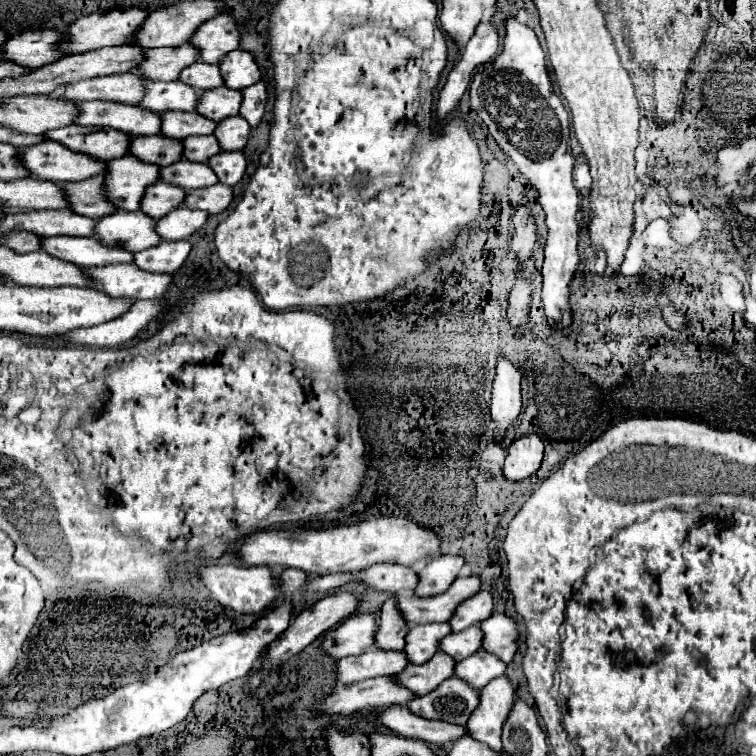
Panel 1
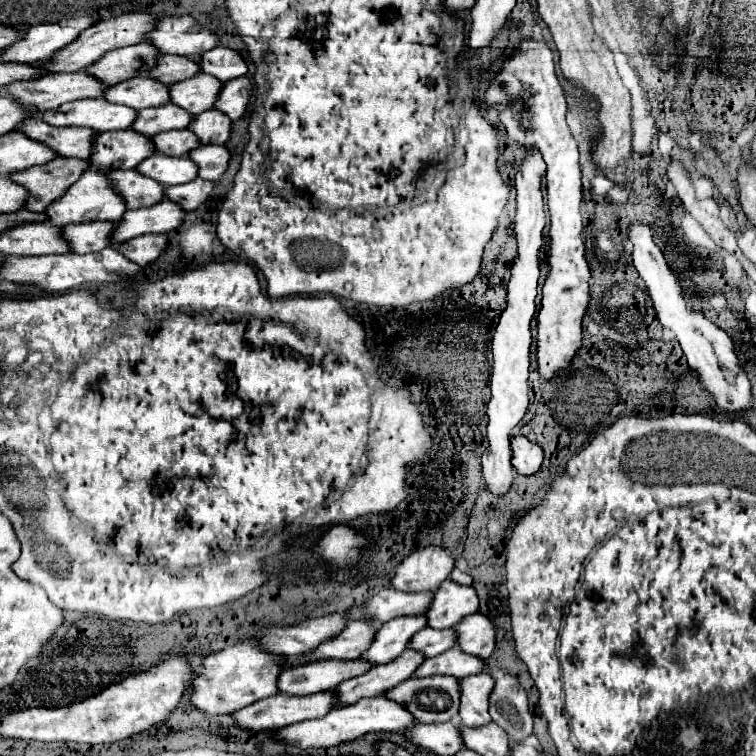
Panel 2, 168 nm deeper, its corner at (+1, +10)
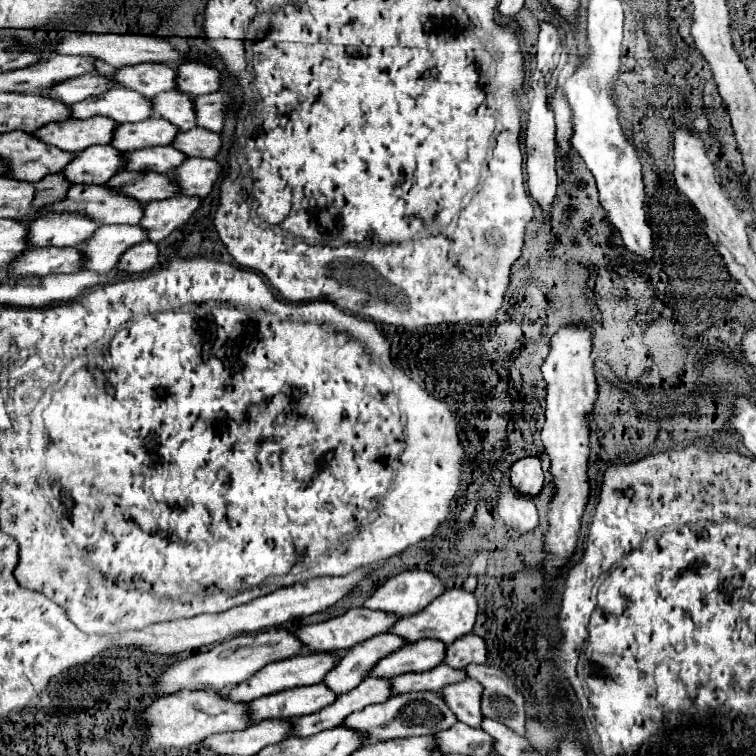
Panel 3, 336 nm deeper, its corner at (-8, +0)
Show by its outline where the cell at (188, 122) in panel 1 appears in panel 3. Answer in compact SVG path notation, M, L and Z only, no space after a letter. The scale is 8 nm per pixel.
M148 118L136 124L120 124L114 132L112 146L122 152L172 144L180 130L164 118Z

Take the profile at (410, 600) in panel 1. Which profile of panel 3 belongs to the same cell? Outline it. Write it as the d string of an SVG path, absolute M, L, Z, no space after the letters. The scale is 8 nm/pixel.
M352 608L342 616L330 618L326 622L320 624L310 624L310 626L302 626L298 630L294 630L294 634L304 642L304 646L308 650L328 650L328 652L336 652L336 650L346 650L352 648L352 644L360 644L362 640L370 640L376 634L384 634L390 632L392 626L396 624L398 616L390 614L390 612L380 612L380 610L368 610L368 608Z

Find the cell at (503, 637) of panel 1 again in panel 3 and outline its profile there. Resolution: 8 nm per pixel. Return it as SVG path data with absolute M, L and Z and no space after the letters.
M468 634L448 644L444 662L452 668L466 668L468 664L486 664L486 658L488 650L484 638L480 638L478 634Z

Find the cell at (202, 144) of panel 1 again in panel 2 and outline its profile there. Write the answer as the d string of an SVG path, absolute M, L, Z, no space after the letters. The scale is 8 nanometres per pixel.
M185 128L155 134L155 138L151 138L151 142L153 142L155 154L165 154L165 156L187 156L189 150L199 146L197 136Z

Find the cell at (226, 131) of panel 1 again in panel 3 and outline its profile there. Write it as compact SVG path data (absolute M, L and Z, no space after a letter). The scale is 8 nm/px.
M192 128L188 132L180 132L172 146L180 148L188 156L198 158L216 158L222 148L222 138L216 132L206 132L206 128Z

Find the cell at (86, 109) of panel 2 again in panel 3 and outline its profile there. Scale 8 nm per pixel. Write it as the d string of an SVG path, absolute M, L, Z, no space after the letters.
M92 116L88 120L72 118L64 122L52 122L34 134L52 146L58 146L60 150L78 154L94 144L110 144L112 132L116 132L116 120L106 116Z

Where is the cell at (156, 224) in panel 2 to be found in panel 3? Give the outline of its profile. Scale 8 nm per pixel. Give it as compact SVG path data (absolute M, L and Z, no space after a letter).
M140 224L100 226L100 230L92 236L92 240L88 240L82 246L84 256L86 256L84 268L92 268L94 272L108 272L116 268L120 256L128 248L146 240L148 240L148 232L144 232Z

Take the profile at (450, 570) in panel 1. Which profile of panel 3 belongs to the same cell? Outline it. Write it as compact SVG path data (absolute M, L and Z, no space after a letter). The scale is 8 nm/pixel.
M406 570L386 580L368 600L366 608L410 616L424 610L436 596L446 592L444 582L430 570Z

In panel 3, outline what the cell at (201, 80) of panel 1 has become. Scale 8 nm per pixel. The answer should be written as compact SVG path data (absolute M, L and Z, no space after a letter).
M150 62L120 68L114 74L114 78L122 86L140 92L146 98L154 98L160 92L174 90L176 88L176 76L178 76L176 68L172 68L168 64L150 64Z

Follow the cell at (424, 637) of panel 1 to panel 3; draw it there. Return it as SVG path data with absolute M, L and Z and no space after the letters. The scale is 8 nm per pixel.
M392 632L378 634L378 636L374 636L362 644L356 644L352 648L348 648L346 652L342 652L338 666L332 672L328 672L324 682L336 694L350 692L368 676L368 672L384 656L390 656L392 652L400 650L402 646L406 646L406 640L400 636L394 636Z

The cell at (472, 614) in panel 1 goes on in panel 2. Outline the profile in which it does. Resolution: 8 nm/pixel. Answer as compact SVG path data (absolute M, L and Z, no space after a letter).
M453 580L441 582L439 590L433 592L429 608L423 612L429 628L453 628L465 616L477 612L479 600L471 586L455 584Z

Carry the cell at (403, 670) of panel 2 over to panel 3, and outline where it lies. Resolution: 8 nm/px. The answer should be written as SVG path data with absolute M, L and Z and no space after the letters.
M366 678L354 690L340 694L334 704L322 708L320 712L300 716L294 722L294 736L312 736L328 728L342 724L352 712L358 712L370 704L384 702L392 696L392 682L388 678Z

